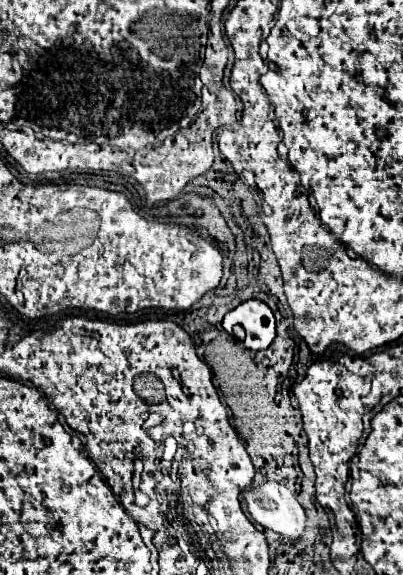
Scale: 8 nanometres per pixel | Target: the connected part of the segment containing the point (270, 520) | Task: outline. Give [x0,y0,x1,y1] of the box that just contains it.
[244,482,306,540]

